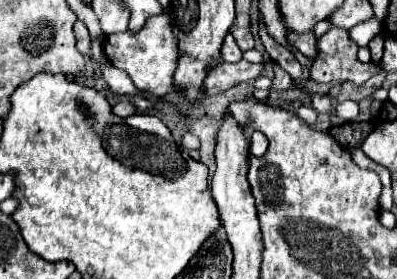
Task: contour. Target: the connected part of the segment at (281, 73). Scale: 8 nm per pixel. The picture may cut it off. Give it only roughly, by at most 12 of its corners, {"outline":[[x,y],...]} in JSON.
{"outline":[[274,63],[274,87],[294,89],[292,77]]}

